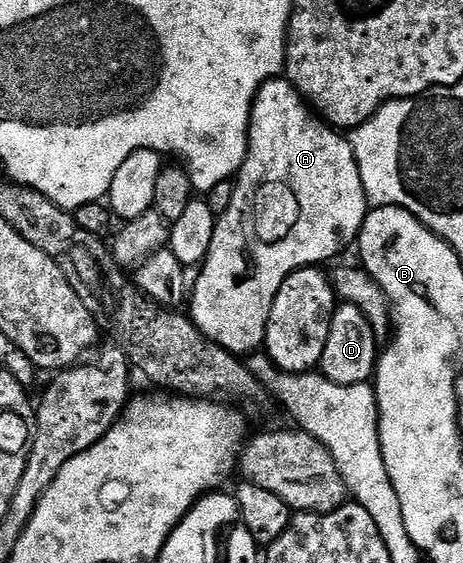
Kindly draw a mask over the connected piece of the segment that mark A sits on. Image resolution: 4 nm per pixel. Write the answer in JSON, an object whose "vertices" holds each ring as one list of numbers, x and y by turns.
{"vertices":[[285,77,269,78,258,90,254,97,254,104,250,108,250,146,246,149,246,159,241,170,236,175,236,185,232,202,228,210,216,218,212,244,208,248,206,261,201,263,197,271,198,279,193,279,192,293,188,298,188,317,194,323,195,328,208,340,215,342,230,354,247,356,253,350,261,351,266,341,266,329,268,328,268,316,272,312,272,304,276,300,276,292,280,292,280,284,292,272,302,270,305,266,321,267,322,262,334,258,345,246,355,245,358,233,362,231,362,225,368,213,368,203,364,192,364,180,360,180,360,168,356,164,354,149,349,137,339,132,335,127,327,124,311,107,305,98]]}

